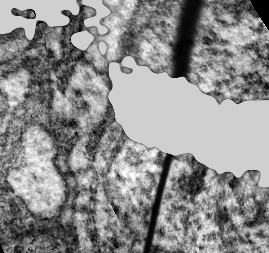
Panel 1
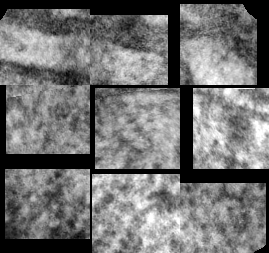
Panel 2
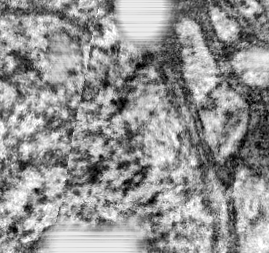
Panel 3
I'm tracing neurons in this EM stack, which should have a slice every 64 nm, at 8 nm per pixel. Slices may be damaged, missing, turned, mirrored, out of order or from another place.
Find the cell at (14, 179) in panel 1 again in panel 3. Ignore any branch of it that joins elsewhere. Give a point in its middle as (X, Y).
(259, 229)

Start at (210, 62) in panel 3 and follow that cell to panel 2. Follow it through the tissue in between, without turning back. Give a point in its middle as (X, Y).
(30, 48)

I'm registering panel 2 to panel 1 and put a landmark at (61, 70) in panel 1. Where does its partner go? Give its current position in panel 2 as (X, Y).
(84, 18)

